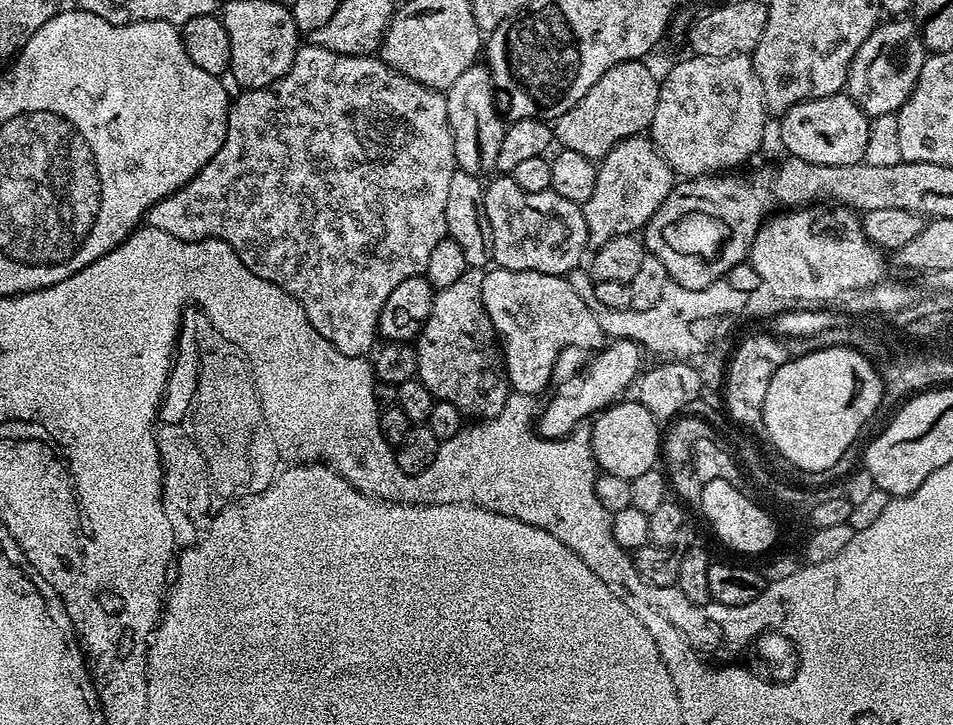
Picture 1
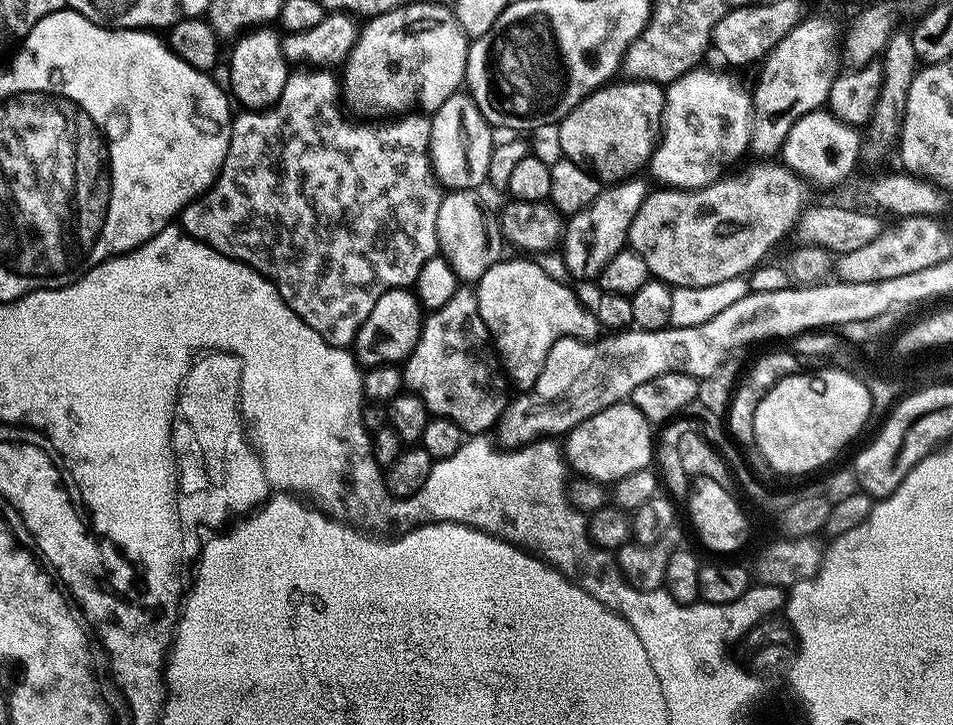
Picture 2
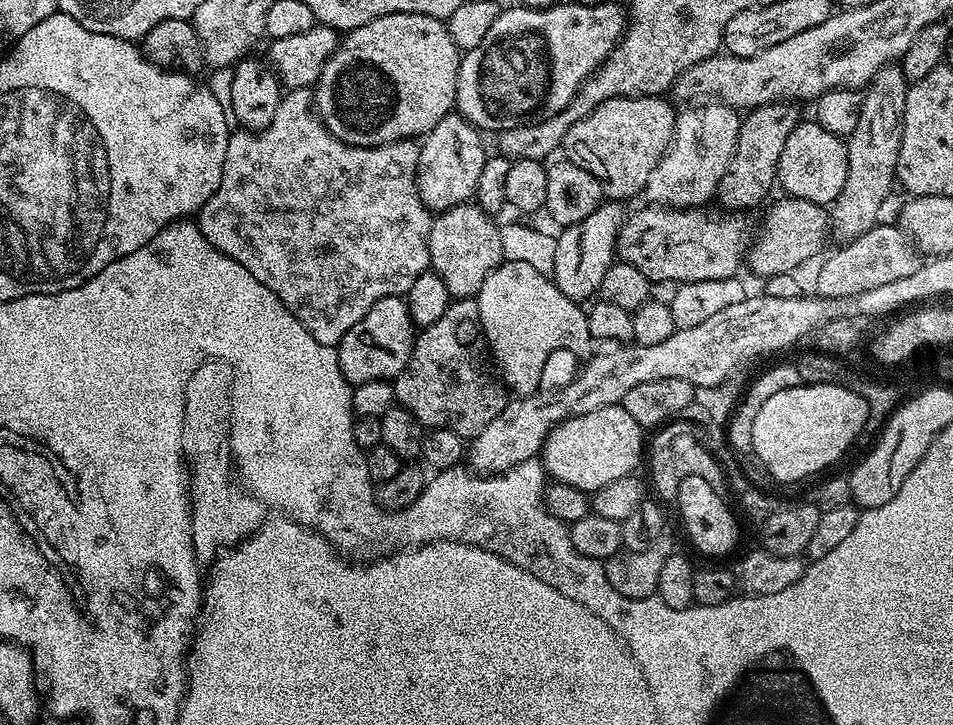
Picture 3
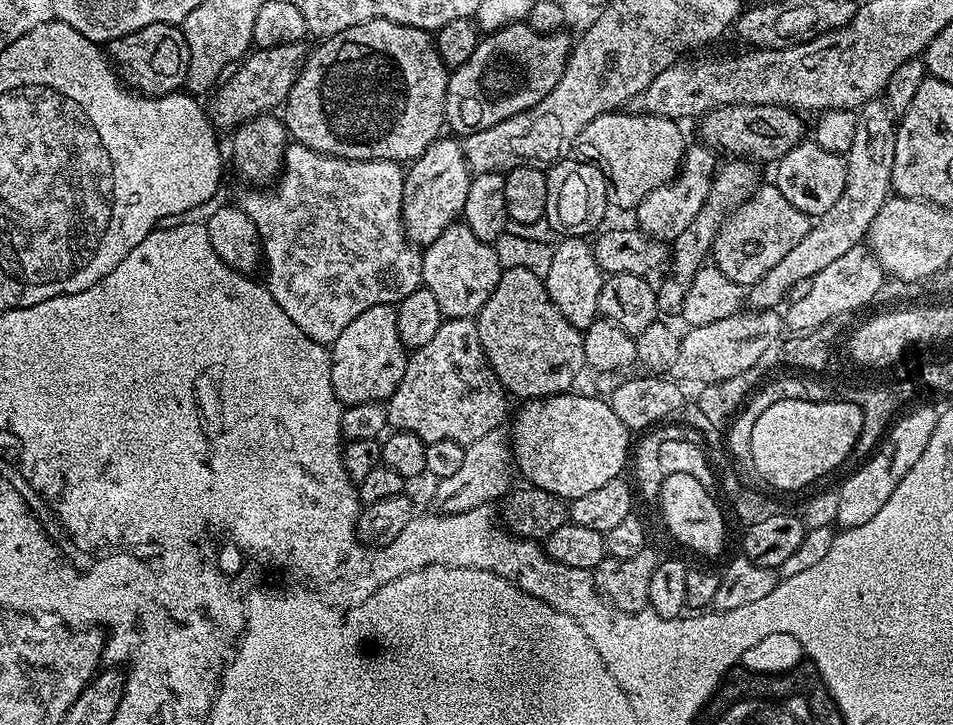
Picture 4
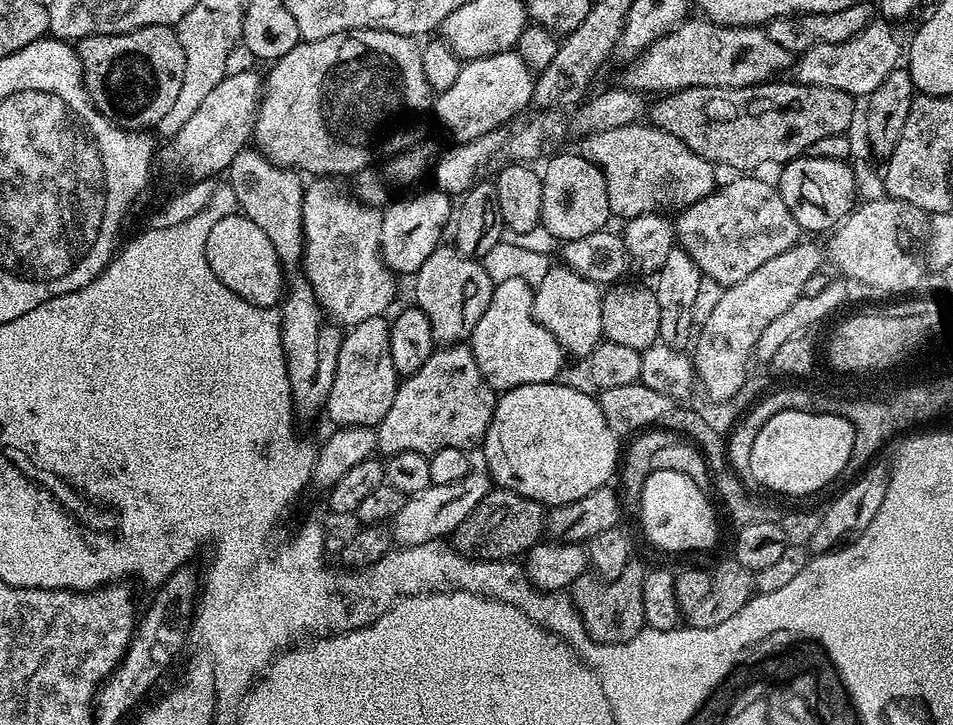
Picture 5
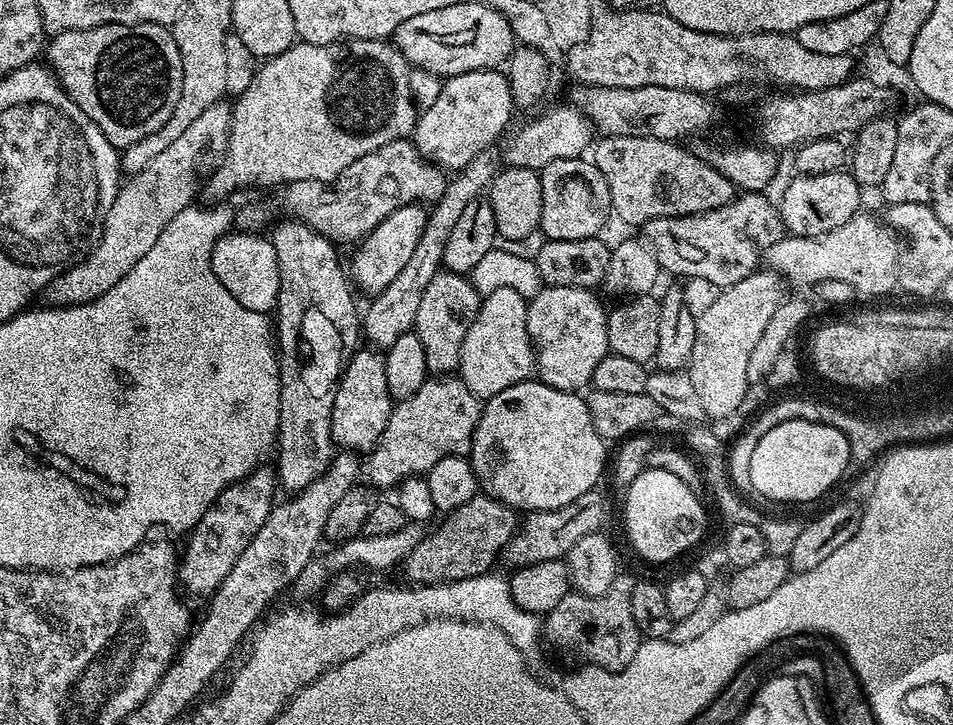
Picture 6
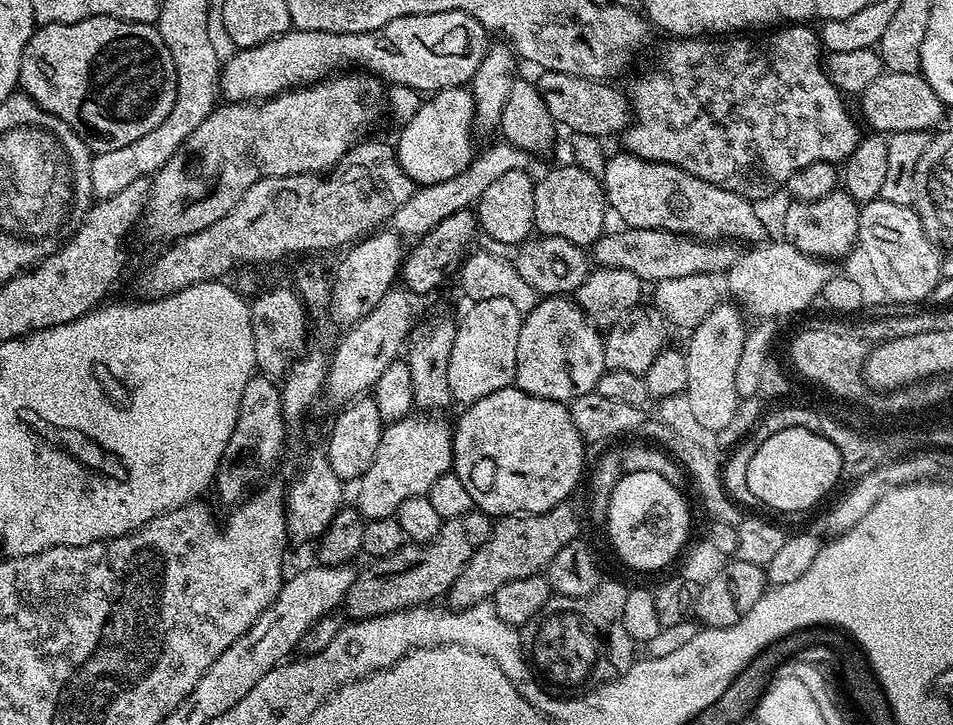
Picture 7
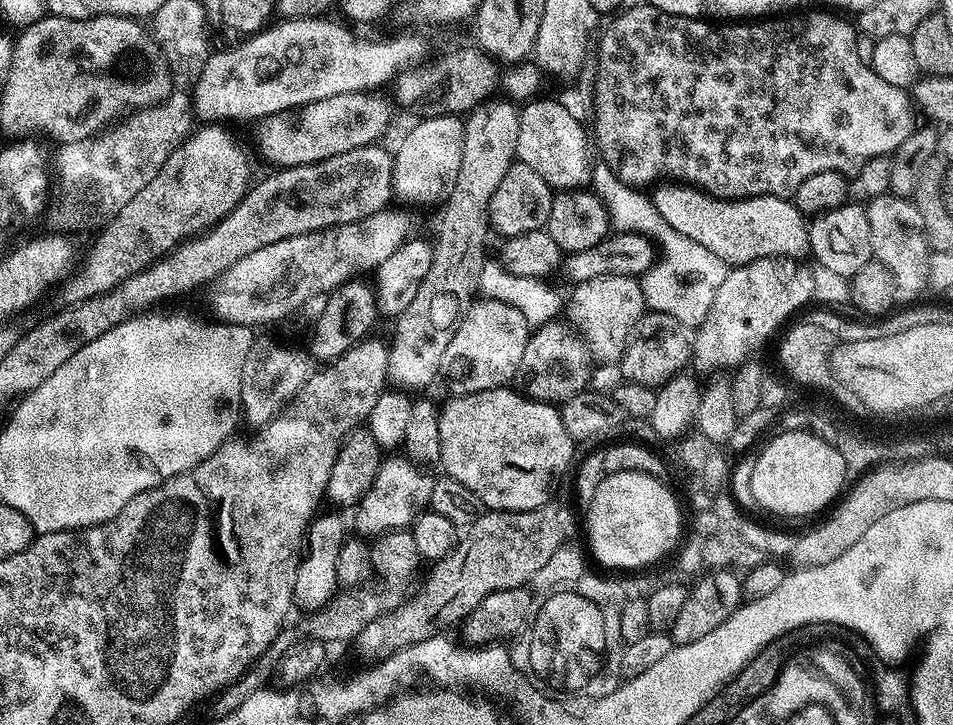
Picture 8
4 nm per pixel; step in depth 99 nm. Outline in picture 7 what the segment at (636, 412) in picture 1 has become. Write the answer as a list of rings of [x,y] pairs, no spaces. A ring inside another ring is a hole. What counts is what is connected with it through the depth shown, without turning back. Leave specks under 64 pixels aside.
[[[515,386],[494,390],[486,398],[467,405],[454,420],[452,434],[452,467],[470,493],[473,505],[492,518],[519,516],[529,512],[541,514],[565,503],[576,487],[581,487],[585,475],[584,451],[586,445],[572,421],[567,403],[531,396]]]

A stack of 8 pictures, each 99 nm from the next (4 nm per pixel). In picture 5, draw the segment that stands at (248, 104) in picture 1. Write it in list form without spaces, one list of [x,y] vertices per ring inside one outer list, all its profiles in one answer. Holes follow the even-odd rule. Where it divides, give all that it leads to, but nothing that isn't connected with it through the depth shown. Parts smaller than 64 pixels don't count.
[[[312,178],[304,189],[304,258],[302,261],[306,279],[311,284],[316,300],[329,320],[340,326],[351,326],[366,322],[366,318],[384,316],[387,308],[396,300],[397,277],[384,264],[380,251],[382,235],[381,213],[371,204],[363,204],[355,195],[340,192],[335,179]]]

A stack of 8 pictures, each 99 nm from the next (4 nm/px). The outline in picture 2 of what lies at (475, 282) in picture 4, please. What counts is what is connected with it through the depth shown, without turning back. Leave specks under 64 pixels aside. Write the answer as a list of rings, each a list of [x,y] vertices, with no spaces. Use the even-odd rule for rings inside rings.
[[[470,189],[448,190],[440,197],[438,206],[438,252],[444,260],[450,262],[450,268],[462,282],[475,282],[490,270],[502,259],[503,248],[506,248],[506,241],[500,234],[500,225],[495,219],[488,217],[488,212],[484,209],[484,204],[480,201],[481,193]]]

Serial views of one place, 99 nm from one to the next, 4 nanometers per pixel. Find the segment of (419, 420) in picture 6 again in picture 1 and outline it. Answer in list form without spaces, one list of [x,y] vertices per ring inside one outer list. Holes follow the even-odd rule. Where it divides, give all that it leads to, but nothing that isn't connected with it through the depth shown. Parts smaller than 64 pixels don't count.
[[[468,267],[462,278],[439,289],[432,297],[430,318],[414,341],[418,354],[416,374],[426,390],[437,400],[458,406],[468,418],[496,416],[510,395],[502,345],[482,302],[484,274],[485,269]]]

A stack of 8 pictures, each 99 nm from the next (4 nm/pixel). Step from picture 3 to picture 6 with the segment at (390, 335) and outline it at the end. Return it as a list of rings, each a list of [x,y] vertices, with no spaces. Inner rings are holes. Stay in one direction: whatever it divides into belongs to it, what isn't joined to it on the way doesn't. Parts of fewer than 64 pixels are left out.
[[[364,346],[352,353],[340,375],[340,385],[334,394],[332,439],[341,449],[357,454],[371,453],[376,447],[386,422],[390,422],[394,401],[386,386],[384,358],[379,351]]]

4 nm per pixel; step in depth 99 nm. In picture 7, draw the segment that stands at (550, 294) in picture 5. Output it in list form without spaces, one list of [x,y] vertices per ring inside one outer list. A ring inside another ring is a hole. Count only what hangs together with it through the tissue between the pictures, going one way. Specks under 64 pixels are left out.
[[[567,295],[537,299],[534,310],[527,312],[520,322],[515,387],[538,398],[571,402],[574,398],[582,398],[582,394],[595,392],[598,378],[602,378],[605,370],[606,350],[601,329],[593,324],[575,299]]]

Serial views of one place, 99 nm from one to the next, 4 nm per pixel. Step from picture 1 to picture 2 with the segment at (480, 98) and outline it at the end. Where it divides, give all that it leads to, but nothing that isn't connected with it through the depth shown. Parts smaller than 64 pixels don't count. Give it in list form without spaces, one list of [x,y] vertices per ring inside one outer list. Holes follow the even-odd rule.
[[[465,91],[451,95],[431,115],[431,160],[437,180],[448,190],[476,190],[487,181],[490,154],[496,145],[494,130],[478,110],[472,96]]]

